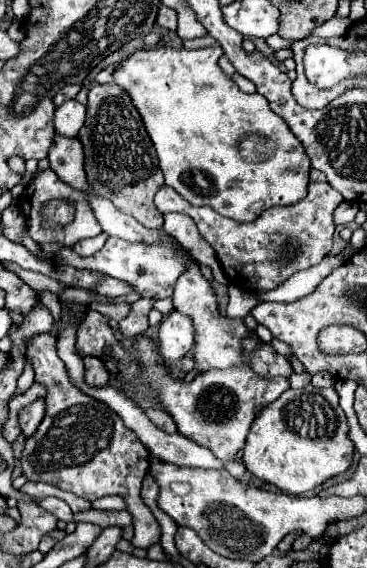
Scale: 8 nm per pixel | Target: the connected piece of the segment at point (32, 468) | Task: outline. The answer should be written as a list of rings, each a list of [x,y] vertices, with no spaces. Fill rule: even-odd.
[[[34,336],[26,346],[26,354],[32,358],[36,372],[34,380],[46,388],[46,414],[22,450],[22,476],[30,482],[46,482],[58,486],[60,490],[68,490],[80,498],[86,498],[88,502],[118,494],[124,498],[126,510],[132,516],[132,546],[148,550],[152,544],[158,544],[160,524],[140,498],[142,480],[150,468],[146,448],[138,442],[134,432],[124,428],[122,420],[118,420],[110,408],[102,406],[98,400],[82,394],[70,384],[62,360],[56,354],[56,336]],[[74,406],[76,410],[72,410]]]

